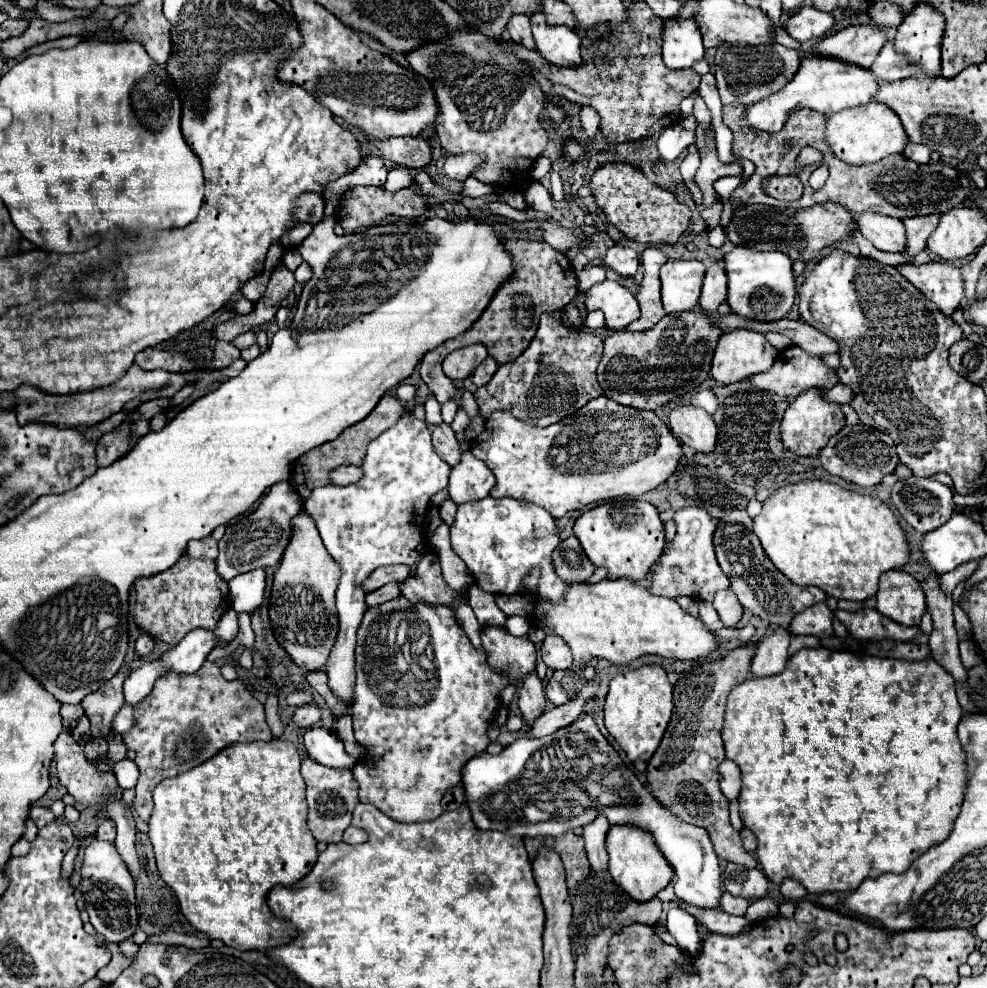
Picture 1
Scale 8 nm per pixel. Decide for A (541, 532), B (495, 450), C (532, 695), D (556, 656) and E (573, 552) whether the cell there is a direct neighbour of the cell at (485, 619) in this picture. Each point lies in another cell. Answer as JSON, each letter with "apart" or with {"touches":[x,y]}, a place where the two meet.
{"A":{"touches":[483,589]},"B":"apart","C":"apart","D":"apart","E":"apart"}

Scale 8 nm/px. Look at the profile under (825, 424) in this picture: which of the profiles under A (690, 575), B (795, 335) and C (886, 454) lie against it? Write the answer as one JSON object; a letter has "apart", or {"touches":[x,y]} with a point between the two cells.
{"A":"apart","B":"apart","C":{"touches":[829,440]}}

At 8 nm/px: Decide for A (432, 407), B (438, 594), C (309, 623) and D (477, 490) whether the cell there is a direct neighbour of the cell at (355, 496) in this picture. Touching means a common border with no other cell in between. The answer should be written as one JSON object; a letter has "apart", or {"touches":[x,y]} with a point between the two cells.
{"A":{"touches":[427,423]},"B":{"touches":[422,555]},"C":{"touches":[338,579]},"D":{"touches":[448,477]}}

